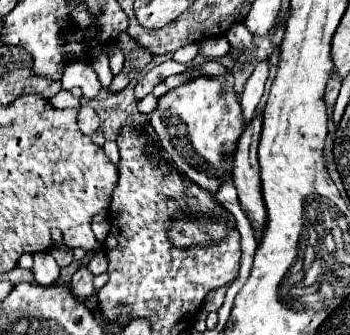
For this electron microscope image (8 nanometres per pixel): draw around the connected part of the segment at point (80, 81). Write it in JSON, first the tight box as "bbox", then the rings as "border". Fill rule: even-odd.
{"bbox":[61,61,101,99],"border":[[[73,61],[69,67],[65,67],[63,77],[61,77],[61,85],[63,85],[63,89],[81,87],[83,97],[87,97],[87,99],[97,97],[101,91],[101,83],[99,83],[95,71],[81,61]]]}

